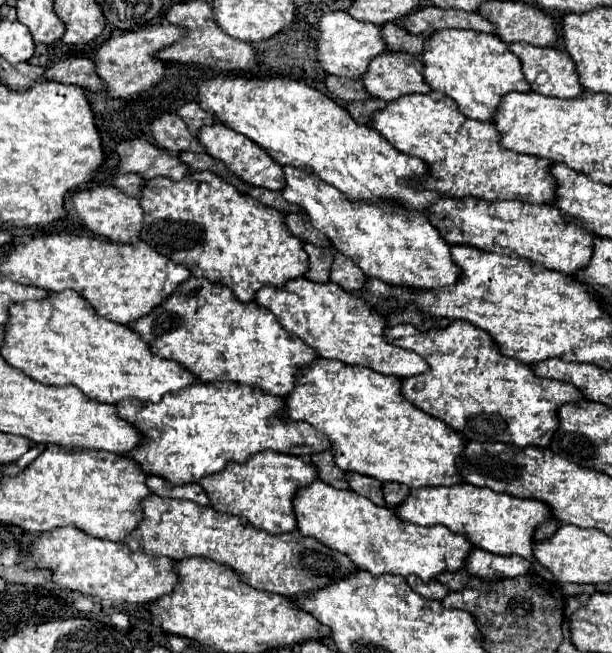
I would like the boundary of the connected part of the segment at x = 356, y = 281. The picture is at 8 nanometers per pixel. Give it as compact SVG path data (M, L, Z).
M336 254L330 280L340 284L348 292L360 292L360 290L364 290L368 276L360 270L360 266L356 266L352 262L352 258L348 258L344 254Z

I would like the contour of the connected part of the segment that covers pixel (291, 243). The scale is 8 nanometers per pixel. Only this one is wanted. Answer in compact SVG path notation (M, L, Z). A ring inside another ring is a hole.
M192 172L180 182L170 178L152 178L144 186L140 204L144 208L144 230L140 238L148 242L148 246L156 248L170 260L188 266L196 278L224 282L242 302L252 302L262 286L282 288L286 282L306 276L308 272L304 242L288 232L284 214L256 202L246 194L240 194L236 186L228 184L214 172Z

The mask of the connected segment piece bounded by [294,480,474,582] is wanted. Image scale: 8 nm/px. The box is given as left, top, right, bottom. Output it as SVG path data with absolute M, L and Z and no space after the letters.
M322 480L298 490L294 498L294 512L298 518L298 530L304 536L312 536L326 546L348 554L360 570L374 576L414 574L422 582L430 582L442 572L458 572L466 568L466 558L474 548L464 534L454 534L446 530L446 526L426 528L404 522L394 514L394 510L376 506L354 490L336 490Z

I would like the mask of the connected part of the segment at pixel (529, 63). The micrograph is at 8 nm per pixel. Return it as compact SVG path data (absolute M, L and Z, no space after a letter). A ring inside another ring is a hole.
M524 42L510 44L510 50L520 58L522 72L524 72L528 84L532 86L532 90L536 90L538 94L558 96L558 98L578 98L584 92L584 88L580 84L580 76L576 72L576 64L566 54L566 50L540 48L540 46L532 46L532 44L524 44Z

